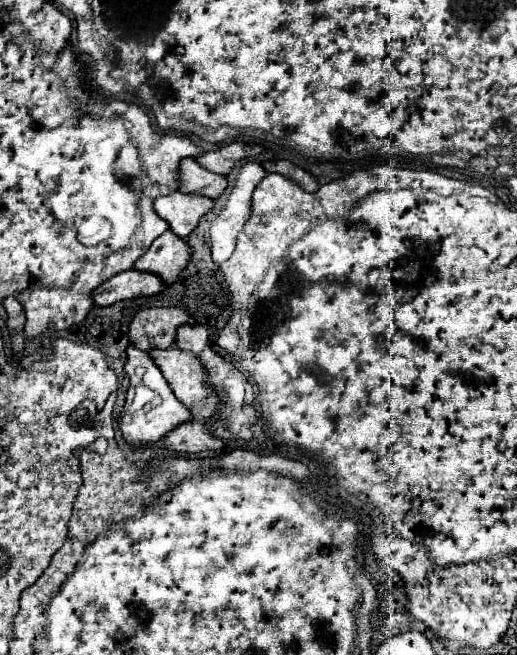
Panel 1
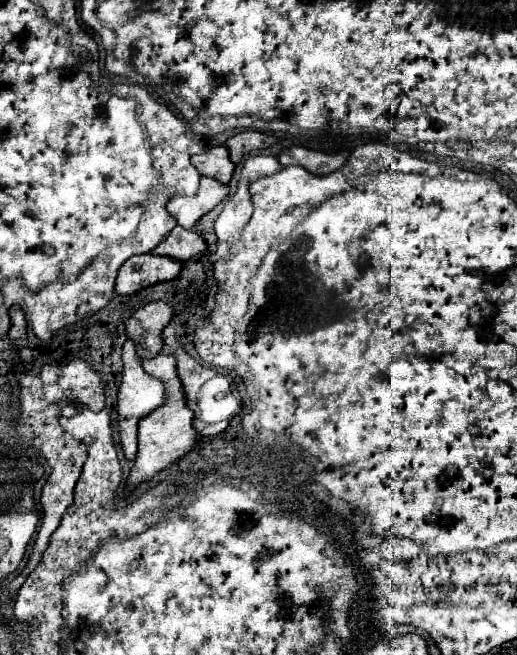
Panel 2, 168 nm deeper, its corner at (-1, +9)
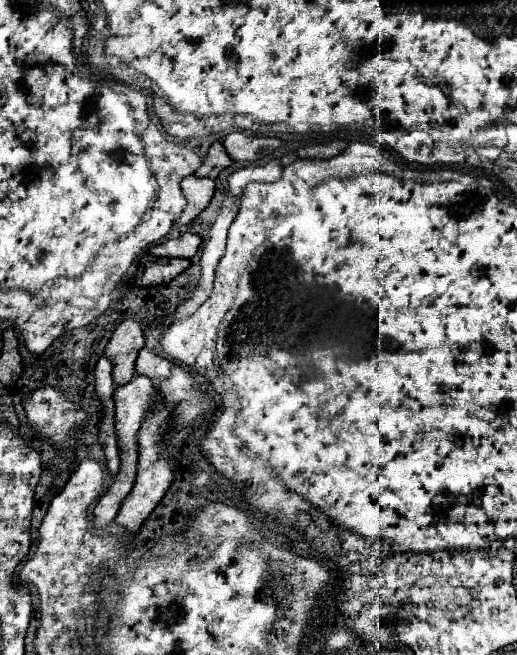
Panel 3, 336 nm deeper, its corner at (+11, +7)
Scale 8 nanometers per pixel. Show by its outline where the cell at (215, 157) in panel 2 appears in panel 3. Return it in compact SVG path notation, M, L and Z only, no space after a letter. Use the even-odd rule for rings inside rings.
M216 140L216 142L210 146L210 150L208 150L204 162L202 162L202 166L196 170L196 176L198 176L198 178L212 178L212 180L216 180L216 176L218 176L226 166L230 166L230 164L232 164L232 160L230 160L230 156L226 154L222 142Z

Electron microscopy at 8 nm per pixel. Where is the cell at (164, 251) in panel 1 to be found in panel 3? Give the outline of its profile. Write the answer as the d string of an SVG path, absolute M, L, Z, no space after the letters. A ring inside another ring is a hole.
M182 234L178 238L170 238L164 240L156 246L152 246L148 252L152 256L168 256L168 258L194 258L194 254L198 252L200 246L200 236L196 234Z

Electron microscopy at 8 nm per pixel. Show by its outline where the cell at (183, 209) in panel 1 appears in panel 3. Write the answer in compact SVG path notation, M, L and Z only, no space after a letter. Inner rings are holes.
M188 176L188 178L182 180L182 192L184 192L188 204L182 210L180 218L176 220L176 228L186 226L188 222L192 222L208 206L210 198L214 196L214 182L210 178Z

